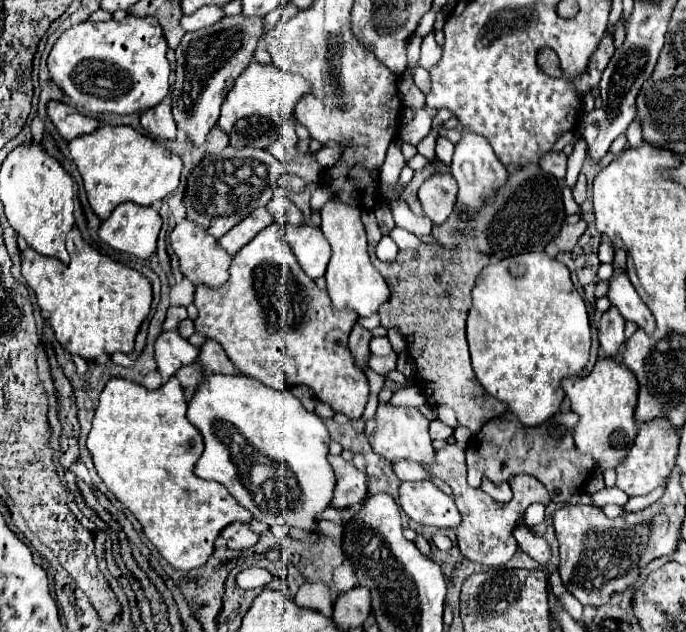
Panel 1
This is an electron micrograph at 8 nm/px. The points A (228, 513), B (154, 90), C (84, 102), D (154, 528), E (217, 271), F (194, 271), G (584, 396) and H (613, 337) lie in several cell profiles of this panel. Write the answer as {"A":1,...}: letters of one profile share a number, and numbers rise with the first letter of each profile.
{"A":1,"B":2,"C":2,"D":1,"E":3,"F":3,"G":4,"H":5}

